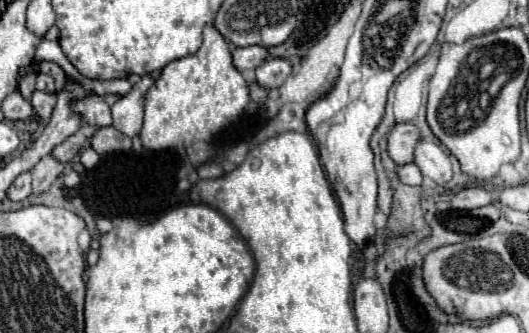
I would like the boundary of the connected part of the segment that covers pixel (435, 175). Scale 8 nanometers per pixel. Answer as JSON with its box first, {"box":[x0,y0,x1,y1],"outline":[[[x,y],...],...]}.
{"box":[414,139,452,185],"outline":[[[420,139],[420,145],[416,145],[414,163],[420,167],[424,179],[428,179],[428,181],[444,185],[446,181],[452,179],[450,157],[436,143]]]}

